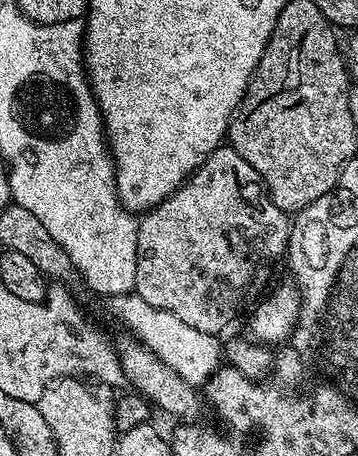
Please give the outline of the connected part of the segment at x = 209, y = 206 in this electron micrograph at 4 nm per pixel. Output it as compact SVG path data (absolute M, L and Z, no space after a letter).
M221 145L216 148L214 153L203 163L197 171L192 172L184 184L170 197L166 197L157 207L150 211L143 212L136 228L136 286L135 294L142 297L142 301L149 303L150 306L157 307L162 311L169 311L176 314L190 325L193 329L202 330L203 333L218 335L219 330L227 323L233 322L237 318L236 314L263 289L268 283L268 274L272 271L272 262L288 251L288 233L290 230L289 216L278 205L274 205L268 188L260 174L236 152L230 145Z

